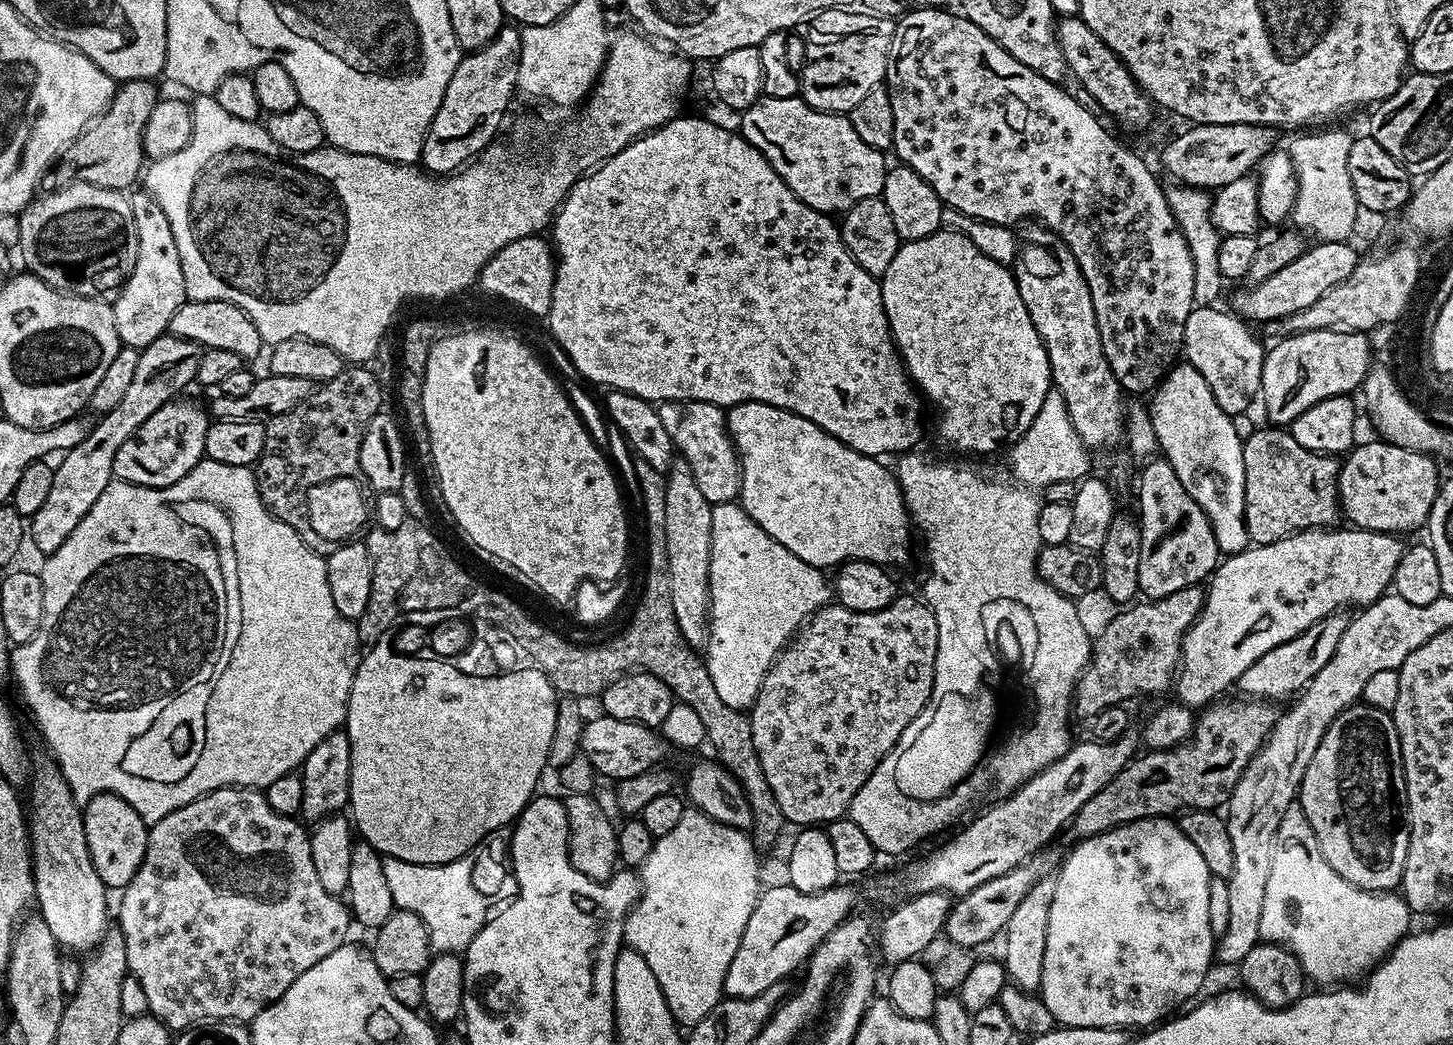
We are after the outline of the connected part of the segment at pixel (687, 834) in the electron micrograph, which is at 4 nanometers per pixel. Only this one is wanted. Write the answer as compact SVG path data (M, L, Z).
M688 810L670 834L655 837L650 858L638 869L638 899L624 920L624 938L627 947L646 958L658 986L662 986L670 1014L685 1029L702 1022L724 996L726 970L734 962L738 942L742 942L746 922L750 922L762 891L756 855L758 849L747 831L712 820L701 811Z

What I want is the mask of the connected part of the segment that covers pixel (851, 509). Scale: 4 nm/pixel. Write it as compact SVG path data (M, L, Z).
M747 400L733 404L727 409L726 419L732 445L740 457L738 503L774 542L782 542L790 554L821 570L835 569L845 560L865 560L881 566L907 562L912 552L914 528L900 483L889 469L887 472L880 465L883 463L877 457L862 454L814 422L766 402Z

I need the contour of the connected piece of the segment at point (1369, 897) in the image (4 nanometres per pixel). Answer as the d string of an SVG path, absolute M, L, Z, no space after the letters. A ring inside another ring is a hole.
M1300 809L1299 812L1286 810L1287 816L1296 820L1296 832L1284 840L1284 832L1278 830L1280 838L1274 846L1274 862L1270 865L1272 880L1266 884L1272 884L1272 892L1264 895L1262 901L1262 926L1260 927L1261 941L1269 944L1286 945L1298 958L1305 977L1309 981L1317 980L1320 986L1336 986L1341 982L1352 982L1355 976L1363 977L1372 971L1388 953L1409 935L1408 923L1414 919L1413 913L1404 901L1403 895L1395 891L1368 892L1364 888L1354 886L1346 882L1326 862L1322 850L1318 846L1318 838L1314 838L1314 830L1308 832L1310 822L1306 814ZM1276 888L1284 888L1280 892L1280 900L1276 900Z

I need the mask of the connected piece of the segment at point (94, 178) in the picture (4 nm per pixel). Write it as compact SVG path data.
M152 80L123 81L107 108L72 143L66 156L73 160L72 172L77 181L97 184L103 188L128 190L133 187L131 184L135 180L137 183L141 179L146 164L144 131L150 119L150 110L154 110L158 99L154 85Z

